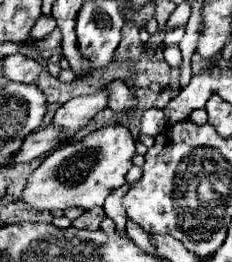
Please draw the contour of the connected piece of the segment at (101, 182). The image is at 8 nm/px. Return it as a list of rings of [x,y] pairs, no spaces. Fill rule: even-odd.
[[[107,124],[89,132],[83,140],[65,144],[51,152],[41,166],[29,176],[23,188],[23,202],[33,210],[67,210],[69,206],[81,206],[85,210],[103,206],[105,198],[125,184],[125,174],[133,166],[137,140],[123,124]]]

